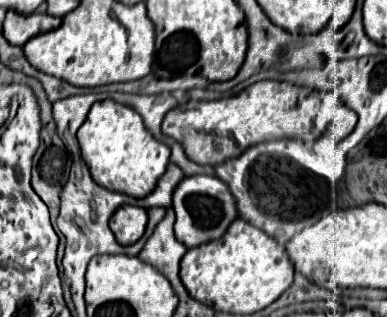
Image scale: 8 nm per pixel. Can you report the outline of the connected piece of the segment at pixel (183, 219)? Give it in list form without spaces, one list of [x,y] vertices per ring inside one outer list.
[[[196,174],[196,176],[182,178],[174,190],[172,208],[176,212],[176,224],[174,224],[176,238],[186,248],[196,248],[200,244],[222,238],[228,226],[238,218],[234,198],[228,186],[220,178],[208,176],[208,174]]]

